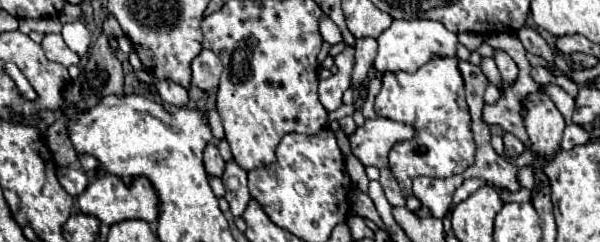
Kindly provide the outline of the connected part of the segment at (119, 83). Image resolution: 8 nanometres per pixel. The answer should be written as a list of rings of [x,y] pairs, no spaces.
[[[107,17],[105,25],[103,25],[103,33],[97,39],[97,43],[91,49],[91,55],[87,59],[85,69],[81,71],[81,75],[69,83],[69,87],[65,89],[63,101],[71,101],[71,105],[79,105],[79,109],[91,109],[91,105],[97,105],[105,95],[123,95],[123,69],[121,63],[115,57],[115,51],[109,47],[109,37],[123,37],[123,31],[119,27],[119,23],[115,21],[115,17]]]

